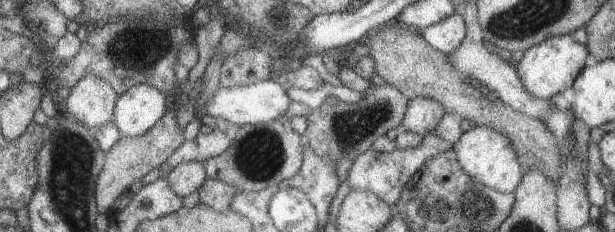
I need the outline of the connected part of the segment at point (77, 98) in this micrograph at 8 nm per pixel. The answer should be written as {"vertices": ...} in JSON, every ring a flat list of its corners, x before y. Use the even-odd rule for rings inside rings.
{"vertices":[[85,76,69,90,66,98,67,115,72,115,88,128,98,128,113,122,117,95,102,78]]}

